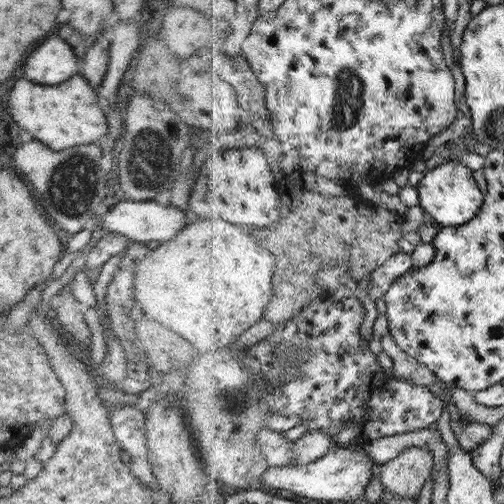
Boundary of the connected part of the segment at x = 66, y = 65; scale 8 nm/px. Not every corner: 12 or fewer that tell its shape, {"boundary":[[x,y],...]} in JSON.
{"boundary":[[60,36],[48,38],[24,64],[36,84],[60,84],[77,56]]}

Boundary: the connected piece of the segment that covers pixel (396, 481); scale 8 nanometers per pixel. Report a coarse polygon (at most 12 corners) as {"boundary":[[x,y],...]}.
{"boundary":[[407,448],[382,466],[386,490],[416,498],[434,472],[434,454]]}

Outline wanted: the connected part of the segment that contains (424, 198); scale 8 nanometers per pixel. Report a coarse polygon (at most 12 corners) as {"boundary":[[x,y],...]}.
{"boundary":[[458,160],[432,168],[417,186],[441,227],[475,219],[483,194]]}

